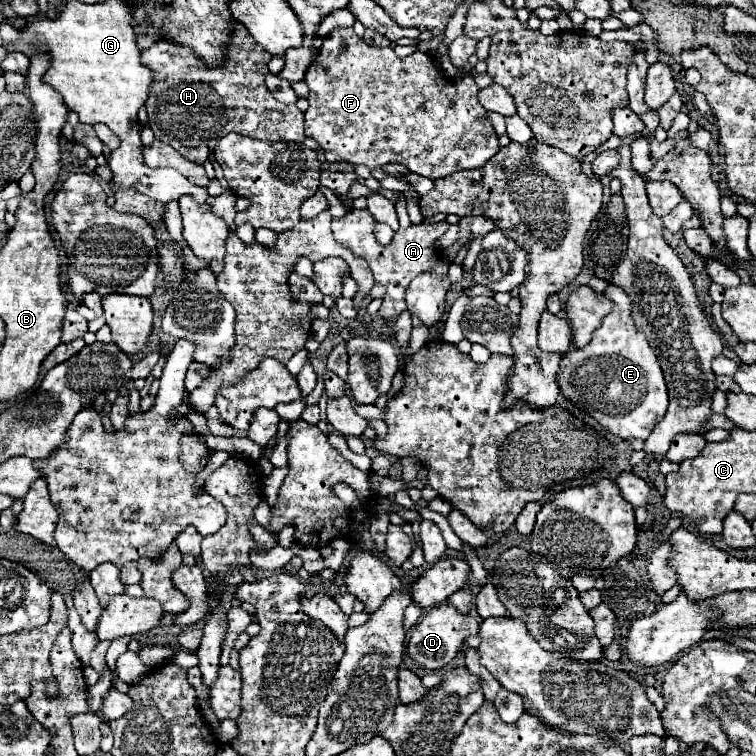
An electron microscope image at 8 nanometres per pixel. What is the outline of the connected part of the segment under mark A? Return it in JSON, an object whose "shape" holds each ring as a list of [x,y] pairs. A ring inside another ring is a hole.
{"shape":[[[347,210],[347,214],[343,218],[333,218],[333,226],[331,226],[335,238],[339,244],[347,246],[357,258],[363,258],[373,276],[375,282],[383,284],[387,288],[387,294],[383,296],[383,304],[379,308],[379,316],[383,320],[393,320],[399,312],[403,312],[405,306],[405,290],[409,286],[409,282],[421,274],[421,272],[429,272],[433,270],[433,266],[437,266],[437,262],[443,258],[441,250],[435,246],[435,242],[439,240],[439,236],[443,236],[449,230],[449,222],[423,222],[423,224],[411,224],[409,228],[399,228],[397,234],[393,236],[391,244],[381,246],[373,234],[375,230],[375,218],[367,212],[367,210]]]}

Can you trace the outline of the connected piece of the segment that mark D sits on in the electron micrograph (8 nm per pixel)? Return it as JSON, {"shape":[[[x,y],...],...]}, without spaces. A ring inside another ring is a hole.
{"shape":[[[439,604],[439,606],[433,606],[419,624],[413,626],[411,630],[411,638],[407,642],[407,656],[419,666],[419,668],[425,668],[425,670],[441,670],[445,668],[459,652],[463,640],[471,634],[477,634],[479,632],[479,622],[469,616],[469,614],[461,614],[457,612],[451,604]]]}

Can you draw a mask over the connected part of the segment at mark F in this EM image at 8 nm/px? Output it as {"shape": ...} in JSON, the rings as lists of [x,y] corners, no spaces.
{"shape":[[[335,28],[323,40],[317,60],[305,74],[305,84],[309,86],[305,134],[319,142],[327,162],[347,160],[371,170],[395,162],[403,164],[409,172],[437,180],[465,168],[479,168],[499,150],[499,136],[487,110],[477,102],[479,88],[473,76],[467,74],[461,82],[453,84],[439,70],[435,58],[419,50],[399,58],[391,46],[377,48],[367,44],[353,28]]]}

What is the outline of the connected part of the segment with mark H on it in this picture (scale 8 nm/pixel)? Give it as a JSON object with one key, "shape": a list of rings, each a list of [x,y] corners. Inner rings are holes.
{"shape":[[[231,20],[233,34],[225,52],[225,60],[217,68],[205,66],[189,46],[177,46],[165,38],[147,48],[141,56],[145,66],[153,68],[153,86],[147,98],[149,126],[155,138],[171,144],[179,154],[193,162],[205,162],[215,150],[217,142],[229,134],[237,132],[257,140],[287,140],[303,142],[303,112],[297,106],[285,106],[273,98],[265,86],[265,74],[271,54],[259,46],[251,34],[237,20]],[[255,112],[255,120],[247,126],[253,130],[243,130],[243,120],[247,114]]]}

